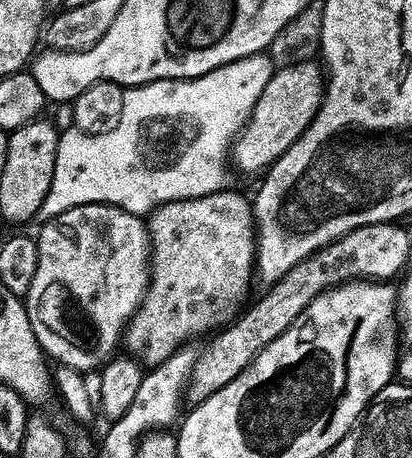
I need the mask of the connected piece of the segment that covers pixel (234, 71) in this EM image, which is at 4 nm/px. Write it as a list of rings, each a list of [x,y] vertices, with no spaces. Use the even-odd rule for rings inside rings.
[[[256,54],[250,58],[239,60],[235,64],[227,64],[215,72],[211,72],[202,78],[191,78],[187,82],[152,82],[150,86],[134,86],[126,89],[123,100],[123,120],[119,120],[119,128],[115,128],[106,134],[85,134],[76,128],[66,129],[59,140],[59,152],[55,160],[55,180],[51,192],[47,192],[47,200],[43,204],[40,212],[42,219],[58,218],[63,216],[63,212],[71,212],[80,206],[90,206],[99,204],[100,206],[118,206],[128,214],[138,216],[148,216],[160,206],[165,206],[168,202],[182,202],[192,198],[202,198],[218,194],[220,190],[226,189],[225,182],[225,162],[230,161],[231,151],[234,141],[249,122],[253,109],[256,108],[259,98],[263,95],[263,90],[272,80],[275,73],[275,65],[272,59],[265,54]]]

